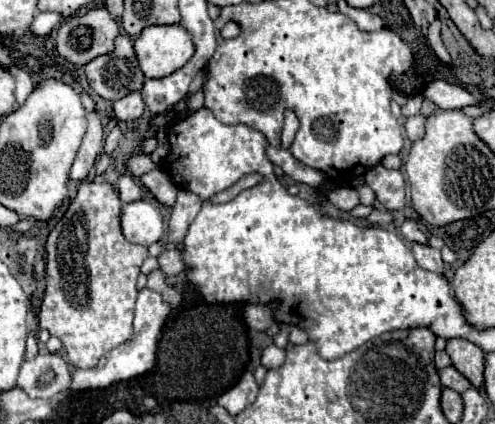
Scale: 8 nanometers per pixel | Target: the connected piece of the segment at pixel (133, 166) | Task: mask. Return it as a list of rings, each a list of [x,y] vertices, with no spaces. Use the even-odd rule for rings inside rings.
[[[134,155],[132,159],[128,159],[126,167],[134,177],[140,177],[140,175],[156,169],[156,163],[150,159],[150,155]]]

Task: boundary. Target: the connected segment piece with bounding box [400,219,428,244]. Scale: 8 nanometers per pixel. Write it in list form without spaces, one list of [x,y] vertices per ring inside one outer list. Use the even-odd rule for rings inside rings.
[[[407,219],[401,226],[402,235],[410,242],[428,243],[428,236],[421,232],[415,222]]]

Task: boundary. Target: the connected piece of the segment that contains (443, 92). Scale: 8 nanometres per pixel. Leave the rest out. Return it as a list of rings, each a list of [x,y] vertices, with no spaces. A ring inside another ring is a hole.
[[[442,79],[432,81],[426,87],[424,97],[430,99],[440,109],[462,109],[468,105],[478,105],[478,99],[472,91],[468,91],[462,85],[450,85]]]

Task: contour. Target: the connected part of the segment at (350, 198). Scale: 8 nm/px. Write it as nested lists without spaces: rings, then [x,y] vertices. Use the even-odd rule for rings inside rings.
[[[336,187],[328,193],[328,199],[342,211],[350,211],[360,203],[358,201],[358,191],[352,189],[352,187]]]

